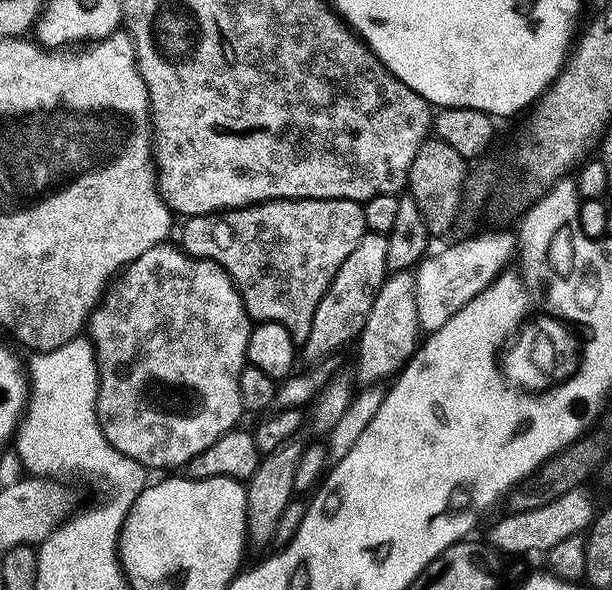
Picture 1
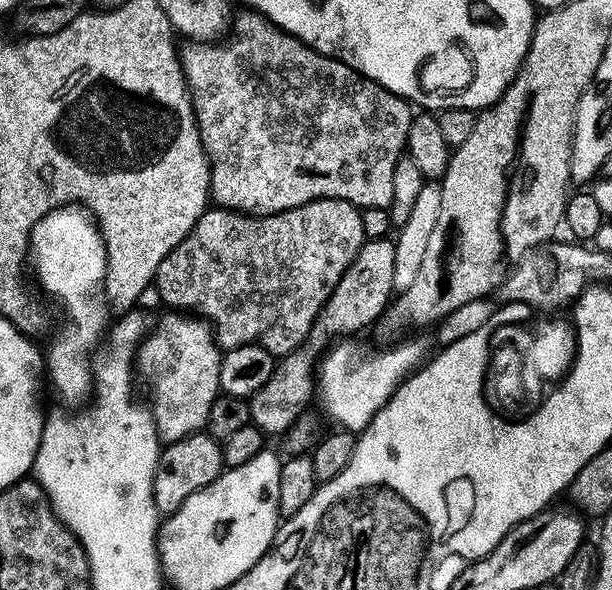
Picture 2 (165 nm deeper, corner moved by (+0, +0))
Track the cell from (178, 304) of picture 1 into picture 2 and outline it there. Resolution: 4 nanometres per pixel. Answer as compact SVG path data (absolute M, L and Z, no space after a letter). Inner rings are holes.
M180 310L165 311L165 316L139 341L134 356L134 368L152 383L152 416L156 419L156 433L161 441L181 440L201 431L210 418L210 406L214 406L220 391L220 358L222 349L216 342L216 334L207 320L196 314L185 314Z

